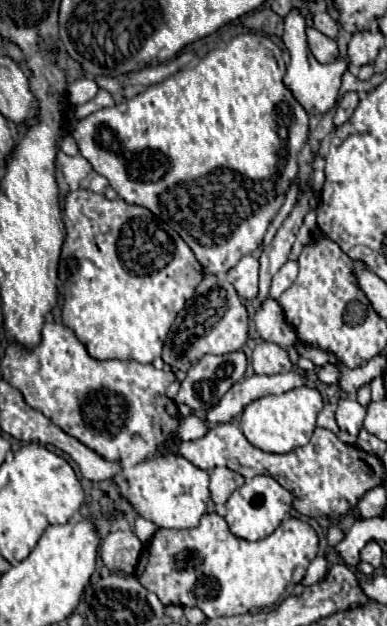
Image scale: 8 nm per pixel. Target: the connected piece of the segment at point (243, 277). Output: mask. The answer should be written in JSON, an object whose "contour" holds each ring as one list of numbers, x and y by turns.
{"contour":[[245,255,243,259,239,259,239,263,231,271,227,271,227,279,233,283,233,287,237,289,243,301,255,299,257,273,259,273,259,261,253,255]]}

